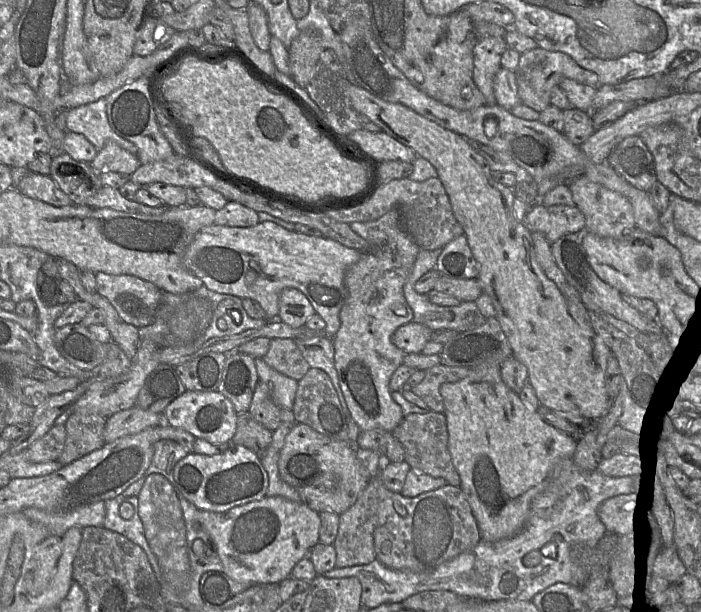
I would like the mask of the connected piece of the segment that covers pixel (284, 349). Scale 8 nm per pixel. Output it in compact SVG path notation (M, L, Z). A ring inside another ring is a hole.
M271 339L270 349L263 359L271 368L297 381L311 368L295 339Z

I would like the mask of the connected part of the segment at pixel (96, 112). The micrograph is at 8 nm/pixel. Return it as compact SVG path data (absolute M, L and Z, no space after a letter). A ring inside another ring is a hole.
M106 98L68 110L66 131L84 135L100 151L108 141L113 141L121 148L137 155L137 147L132 142L115 133L109 123L106 112Z

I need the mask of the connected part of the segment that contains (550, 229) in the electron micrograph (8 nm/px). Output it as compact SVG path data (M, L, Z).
M534 203L524 218L524 223L532 231L544 234L550 243L567 233L586 231L586 219L576 206Z

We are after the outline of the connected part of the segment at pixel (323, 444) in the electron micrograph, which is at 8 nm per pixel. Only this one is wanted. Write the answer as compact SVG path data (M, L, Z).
M295 423L279 451L280 478L300 495L312 510L341 515L360 497L371 477L357 457L357 448L317 432L303 423Z

